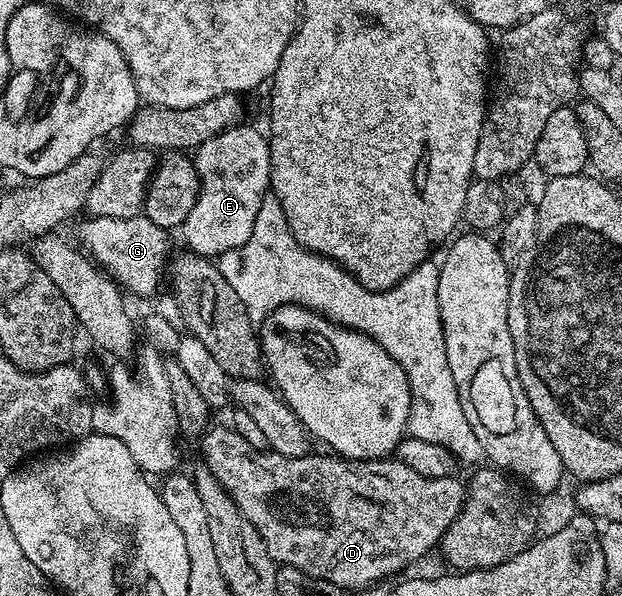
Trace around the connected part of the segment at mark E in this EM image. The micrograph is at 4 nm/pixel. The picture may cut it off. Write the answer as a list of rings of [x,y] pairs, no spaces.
[[[237,126],[228,128],[222,134],[202,142],[202,146],[195,149],[194,163],[196,173],[200,178],[200,193],[196,199],[194,210],[186,214],[186,222],[182,226],[187,251],[198,256],[218,258],[226,254],[226,250],[234,250],[250,238],[250,230],[254,230],[254,218],[258,218],[258,206],[262,206],[262,198],[269,195],[272,182],[272,163],[268,149],[268,136],[260,133],[256,128]]]

